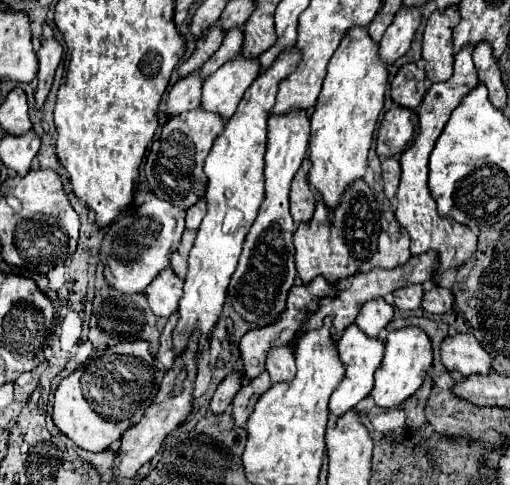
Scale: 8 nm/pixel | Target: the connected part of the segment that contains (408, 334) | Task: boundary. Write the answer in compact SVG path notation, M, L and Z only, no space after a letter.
M407 326L401 330L389 332L385 340L385 358L375 374L375 386L371 390L375 404L383 408L393 408L405 402L421 388L431 366L433 366L433 350L431 350L431 338L425 334L425 330L417 326Z

